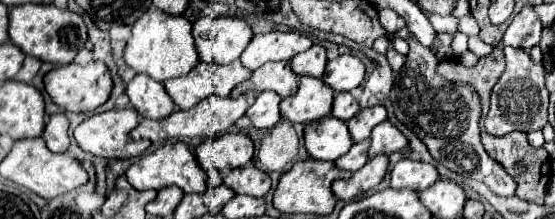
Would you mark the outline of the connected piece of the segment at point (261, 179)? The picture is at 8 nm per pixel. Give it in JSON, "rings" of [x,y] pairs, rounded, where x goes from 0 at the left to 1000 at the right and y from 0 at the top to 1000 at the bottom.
{"rings":[[[438,758],[416,776],[416,795],[405,813],[405,840],[423,886],[449,886],[449,895],[477,895],[488,858],[488,813],[481,785],[467,776],[463,758]]]}

